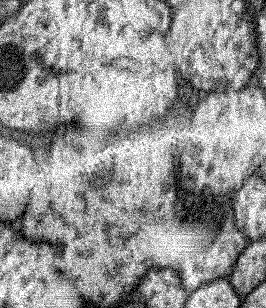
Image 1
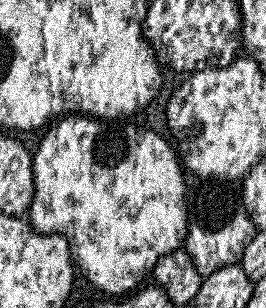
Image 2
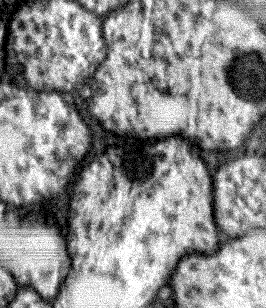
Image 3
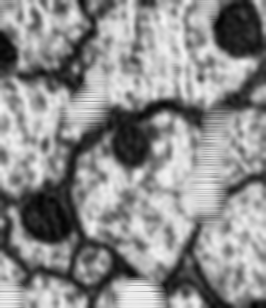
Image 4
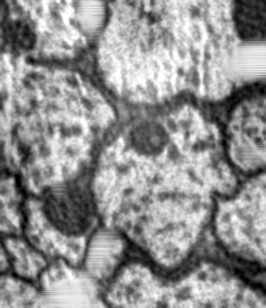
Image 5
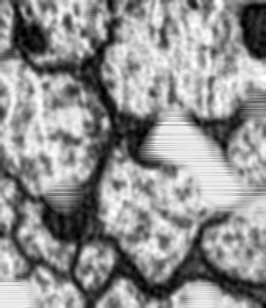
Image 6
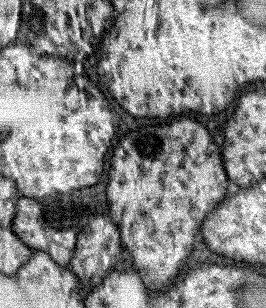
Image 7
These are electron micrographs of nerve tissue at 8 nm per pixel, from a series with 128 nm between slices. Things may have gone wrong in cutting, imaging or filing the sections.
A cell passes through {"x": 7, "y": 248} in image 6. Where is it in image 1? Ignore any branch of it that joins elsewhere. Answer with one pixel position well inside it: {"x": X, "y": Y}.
{"x": 251, "y": 269}

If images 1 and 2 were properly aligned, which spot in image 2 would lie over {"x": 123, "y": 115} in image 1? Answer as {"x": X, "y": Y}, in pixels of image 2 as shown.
{"x": 113, "y": 108}

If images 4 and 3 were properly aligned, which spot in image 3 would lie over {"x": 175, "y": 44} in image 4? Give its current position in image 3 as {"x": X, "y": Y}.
{"x": 189, "y": 72}

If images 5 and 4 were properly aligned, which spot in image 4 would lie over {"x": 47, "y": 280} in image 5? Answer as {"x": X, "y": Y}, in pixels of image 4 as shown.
{"x": 27, "y": 291}

